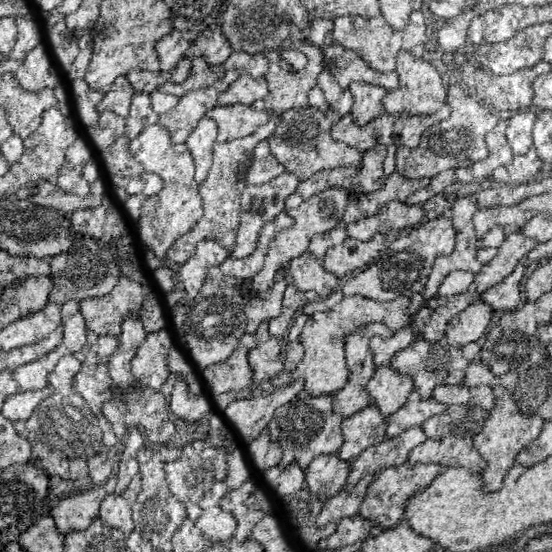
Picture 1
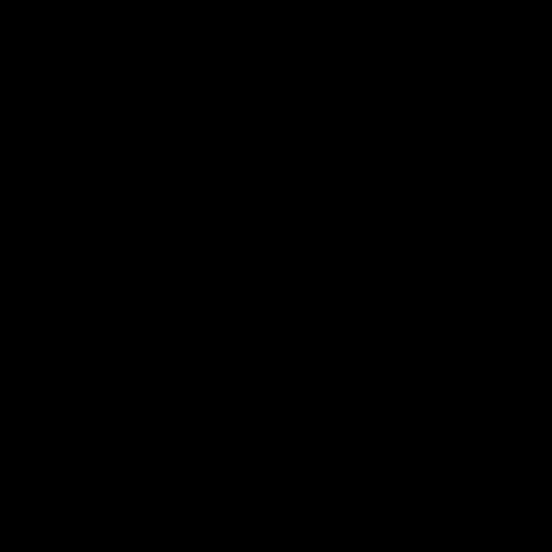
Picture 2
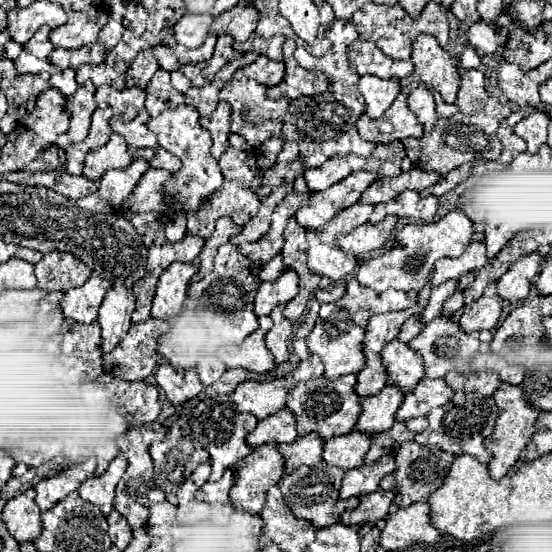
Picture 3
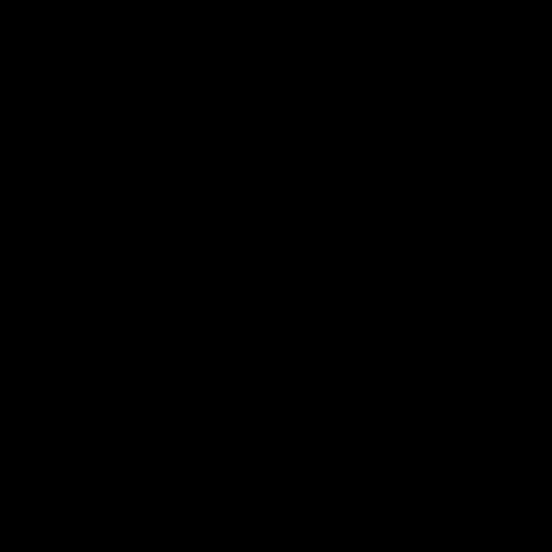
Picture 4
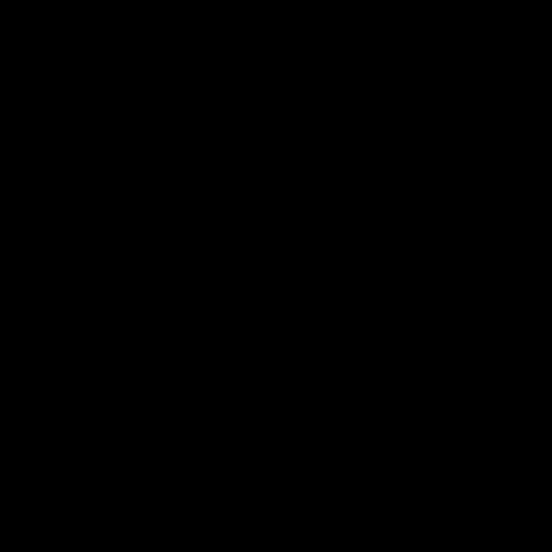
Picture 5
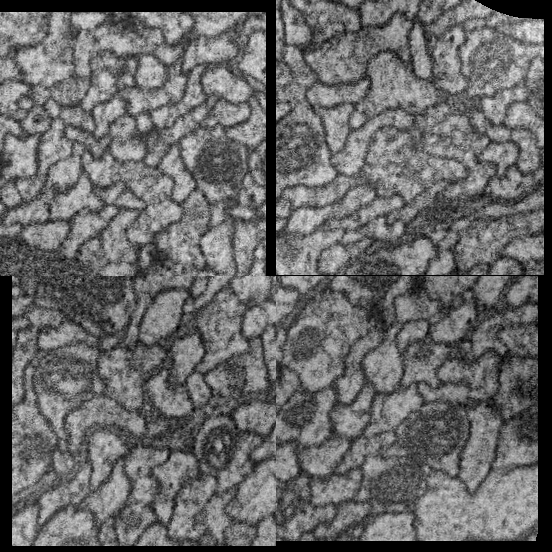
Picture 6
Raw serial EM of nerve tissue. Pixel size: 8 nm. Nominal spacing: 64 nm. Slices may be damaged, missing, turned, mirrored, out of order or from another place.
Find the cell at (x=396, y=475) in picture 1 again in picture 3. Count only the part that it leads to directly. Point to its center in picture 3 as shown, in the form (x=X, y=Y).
(x=420, y=470)

